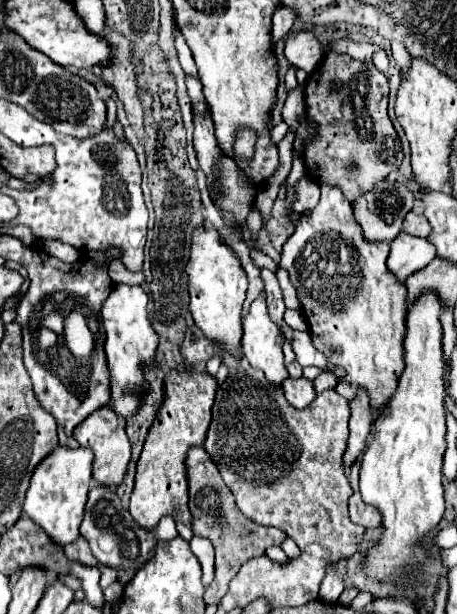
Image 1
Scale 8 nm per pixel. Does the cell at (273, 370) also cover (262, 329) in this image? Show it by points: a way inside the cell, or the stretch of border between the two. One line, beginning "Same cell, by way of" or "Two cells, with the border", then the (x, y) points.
Same cell, by way of (264, 349)

